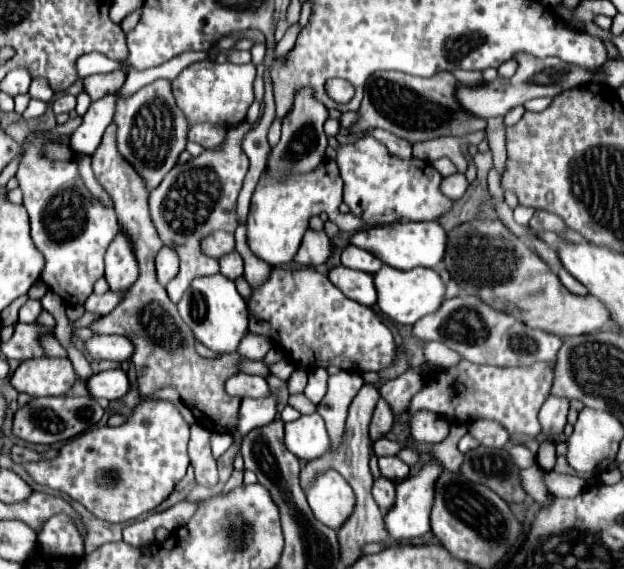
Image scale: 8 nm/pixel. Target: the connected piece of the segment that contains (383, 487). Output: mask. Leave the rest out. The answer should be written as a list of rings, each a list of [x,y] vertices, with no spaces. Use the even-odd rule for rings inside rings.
[[[379,477],[373,483],[373,497],[375,497],[377,505],[383,509],[383,513],[387,513],[395,503],[395,483],[385,481],[383,477]]]

